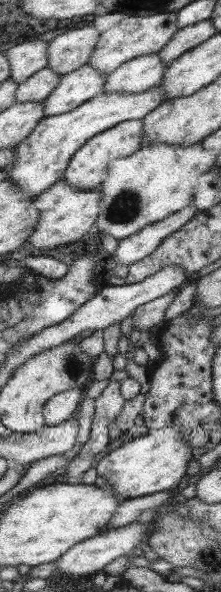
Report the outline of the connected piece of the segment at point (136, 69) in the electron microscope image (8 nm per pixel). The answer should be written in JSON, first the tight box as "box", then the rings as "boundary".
{"box":[104,52,168,94],"boundary":[[[152,52],[152,54],[136,56],[106,76],[104,93],[140,94],[149,88],[159,86],[166,69],[168,64],[162,62],[159,53]]]}

